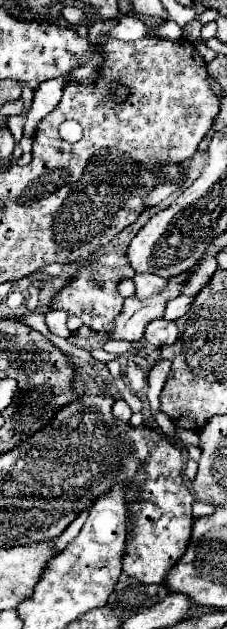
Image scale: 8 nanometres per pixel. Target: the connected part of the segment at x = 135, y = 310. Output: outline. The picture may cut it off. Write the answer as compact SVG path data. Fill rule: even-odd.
M185 275L173 277L173 279L169 279L169 285L161 295L153 295L143 301L137 297L127 297L123 303L123 311L115 321L111 337L125 339L125 341L139 341L145 333L147 323L163 317L165 303L179 295L183 281L185 281Z

